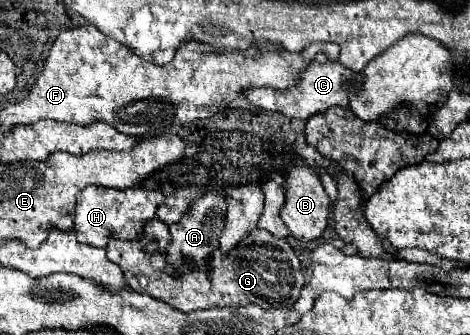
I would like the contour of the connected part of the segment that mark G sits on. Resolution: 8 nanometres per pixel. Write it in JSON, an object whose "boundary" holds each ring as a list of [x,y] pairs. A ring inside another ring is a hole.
{"boundary":[[[153,218],[147,222],[143,238],[135,242],[127,240],[109,240],[107,246],[107,258],[121,266],[127,284],[135,292],[145,292],[157,300],[163,300],[171,304],[173,308],[181,312],[195,312],[205,308],[237,308],[247,304],[257,304],[265,310],[277,310],[283,306],[293,306],[293,302],[299,298],[299,292],[303,288],[303,272],[299,266],[297,252],[293,248],[279,250],[273,246],[237,246],[229,254],[223,254],[219,248],[213,252],[213,258],[209,260],[207,272],[183,272],[183,276],[169,276],[165,272],[165,246],[169,244],[169,230],[167,224],[159,218]],[[149,242],[157,242],[159,254],[147,254],[143,246]]]}

